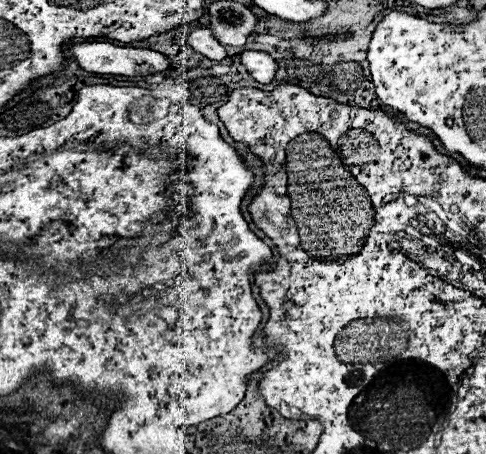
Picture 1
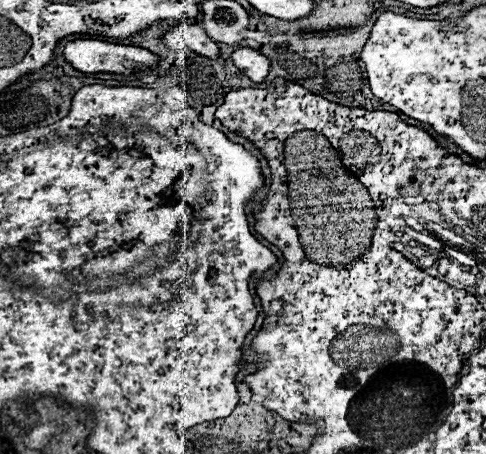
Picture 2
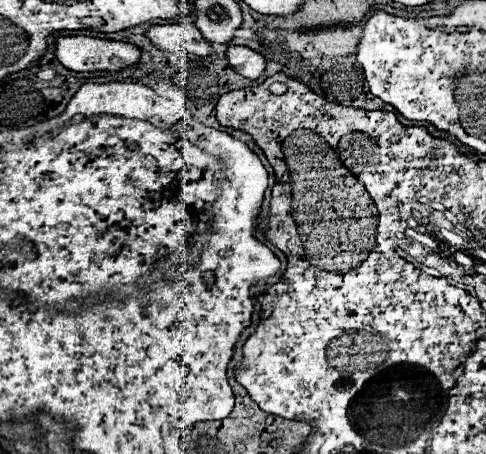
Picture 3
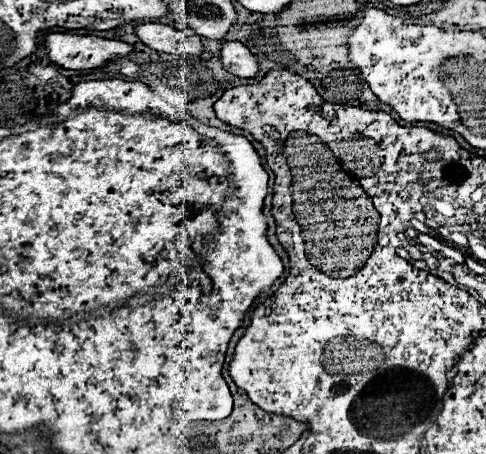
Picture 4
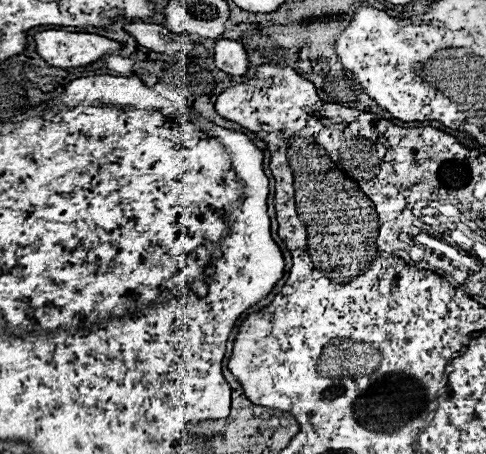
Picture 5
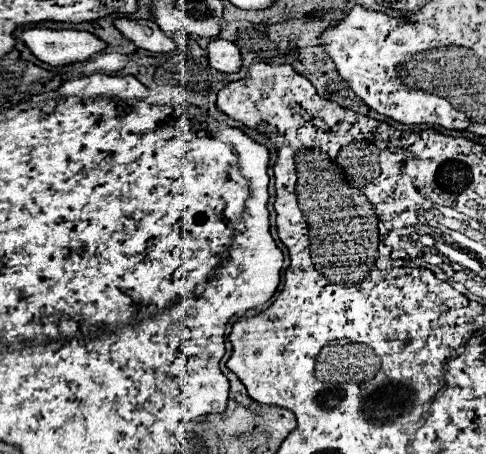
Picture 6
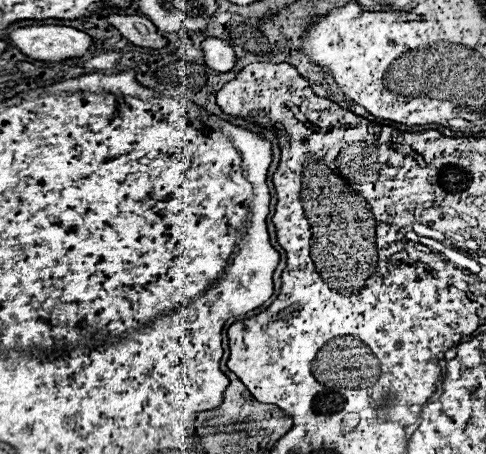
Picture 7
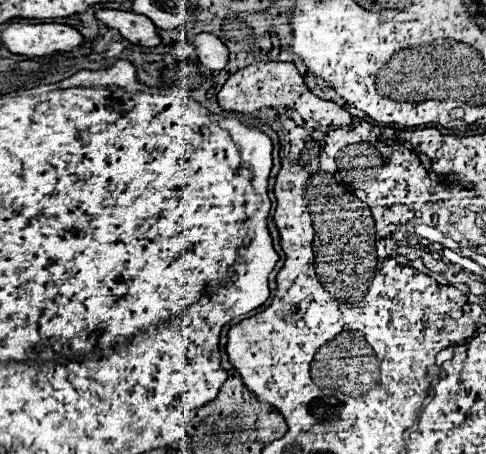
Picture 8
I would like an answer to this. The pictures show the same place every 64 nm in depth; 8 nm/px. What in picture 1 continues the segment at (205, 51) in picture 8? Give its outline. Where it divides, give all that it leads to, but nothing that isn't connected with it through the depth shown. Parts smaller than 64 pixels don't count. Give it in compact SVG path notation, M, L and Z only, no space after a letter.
M244 50L244 52L238 54L238 58L240 58L240 62L244 64L244 68L250 72L250 76L256 82L260 82L260 84L272 82L278 64L266 52L260 52L260 50Z

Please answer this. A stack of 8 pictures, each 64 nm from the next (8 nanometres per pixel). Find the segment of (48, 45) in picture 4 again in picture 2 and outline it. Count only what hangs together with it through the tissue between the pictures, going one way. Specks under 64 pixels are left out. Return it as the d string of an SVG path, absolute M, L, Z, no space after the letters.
M86 38L66 42L62 56L74 70L86 74L132 74L136 70L146 70L158 64L158 56L154 56L150 50Z

